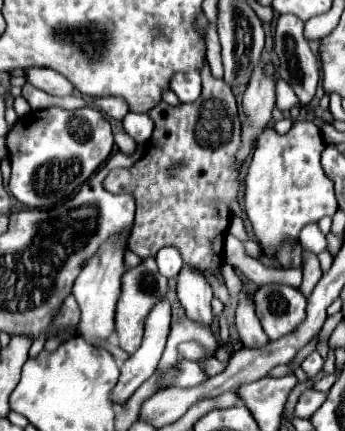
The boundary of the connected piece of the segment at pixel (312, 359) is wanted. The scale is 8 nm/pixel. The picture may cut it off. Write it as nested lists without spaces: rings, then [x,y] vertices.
[[[312,352],[304,362],[302,362],[302,370],[308,374],[308,378],[314,378],[324,366],[324,358],[318,352]]]

